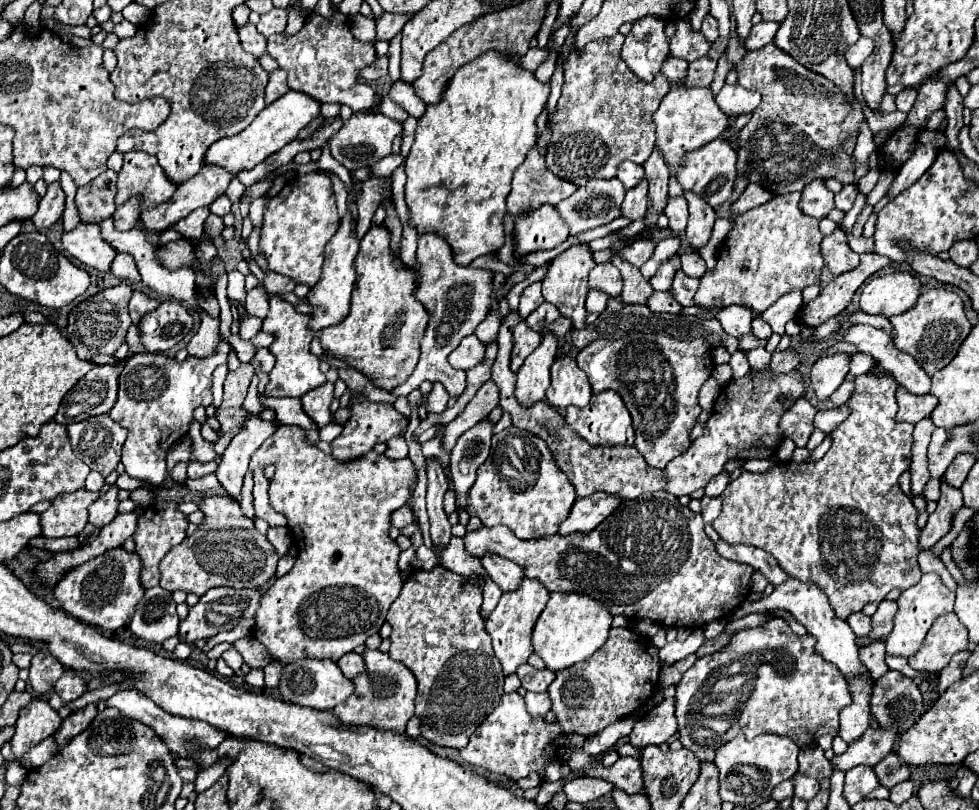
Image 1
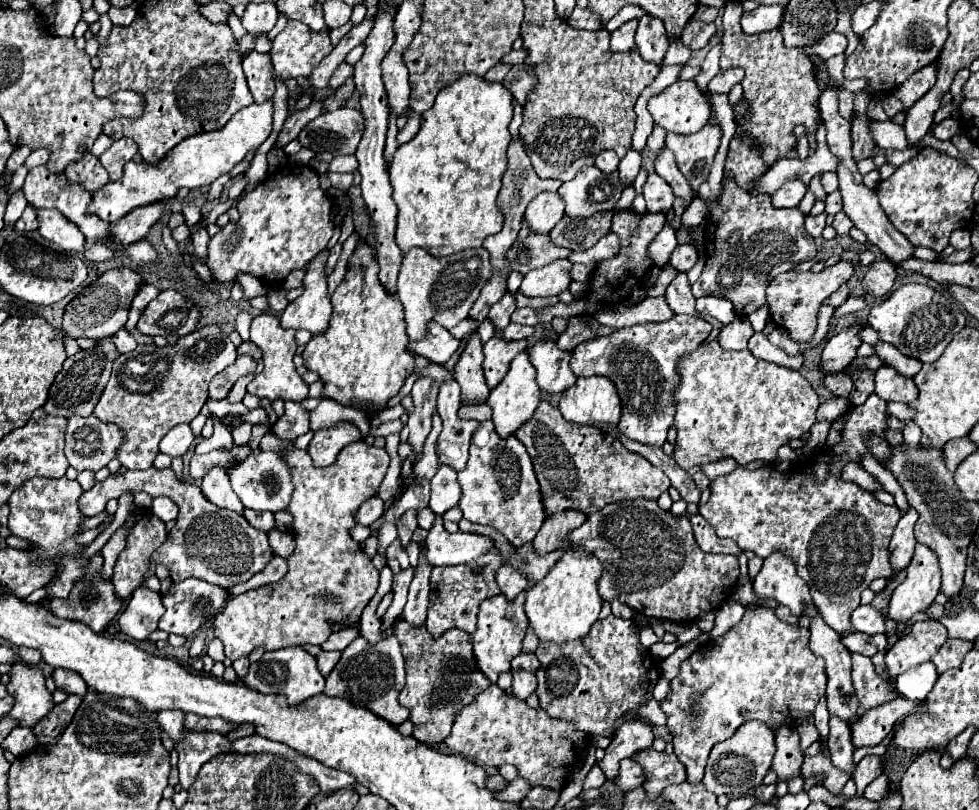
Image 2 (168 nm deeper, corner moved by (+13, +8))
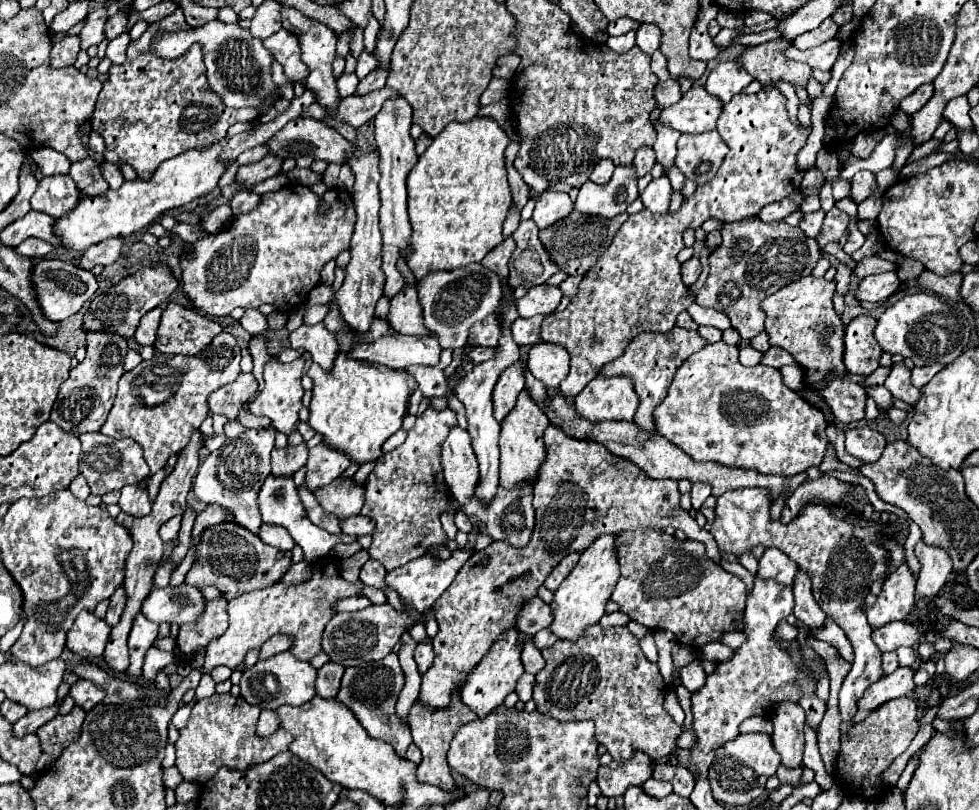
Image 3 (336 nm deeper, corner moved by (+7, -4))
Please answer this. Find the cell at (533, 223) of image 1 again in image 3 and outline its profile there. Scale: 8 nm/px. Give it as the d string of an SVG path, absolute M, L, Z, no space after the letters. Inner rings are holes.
M543 192L539 202L533 210L533 222L539 226L539 230L549 228L563 216L569 216L569 210L573 210L573 202L569 194L563 192Z

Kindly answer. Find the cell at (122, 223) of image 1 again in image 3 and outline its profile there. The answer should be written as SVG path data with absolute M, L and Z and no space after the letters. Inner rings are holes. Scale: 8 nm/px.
M225 140L211 144L209 148L183 152L173 160L165 160L161 168L149 180L127 180L119 190L107 190L101 196L87 198L83 196L73 212L59 218L55 222L55 234L61 236L65 248L73 248L77 252L85 252L89 246L111 238L111 236L129 236L133 232L145 230L155 220L159 220L167 210L181 208L195 198L201 198L217 188L219 178L231 166L231 162L221 160L221 152L225 150Z

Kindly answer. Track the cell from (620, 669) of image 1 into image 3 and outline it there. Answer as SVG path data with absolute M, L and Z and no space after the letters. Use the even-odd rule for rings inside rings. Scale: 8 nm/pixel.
M599 624L585 630L579 642L559 640L541 650L547 666L537 674L533 700L537 710L559 722L593 720L597 742L607 746L613 760L629 758L631 752L641 750L655 762L667 758L675 750L675 738L681 726L663 710L665 682L657 664L651 664L639 640L627 626L603 630Z

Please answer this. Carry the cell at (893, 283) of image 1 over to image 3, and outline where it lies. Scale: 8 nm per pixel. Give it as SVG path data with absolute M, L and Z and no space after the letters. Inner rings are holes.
M895 272L867 276L861 280L855 296L861 302L881 302L881 300L887 300L891 294L895 294L899 284L901 280Z

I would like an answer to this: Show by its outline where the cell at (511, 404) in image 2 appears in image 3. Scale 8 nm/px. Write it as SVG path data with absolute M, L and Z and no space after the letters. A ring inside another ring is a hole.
M527 388L521 390L517 396L517 404L505 420L501 420L501 438L499 438L499 448L501 448L501 478L499 484L505 488L513 488L515 484L521 484L525 480L537 478L537 468L545 458L545 444L543 444L543 430L547 428L549 418L545 412L533 402L531 394Z

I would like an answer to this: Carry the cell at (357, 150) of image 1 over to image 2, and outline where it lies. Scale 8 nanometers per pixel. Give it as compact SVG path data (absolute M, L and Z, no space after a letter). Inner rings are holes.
M353 108L325 112L307 122L297 140L315 154L331 152L335 156L353 154L363 136L363 114Z

